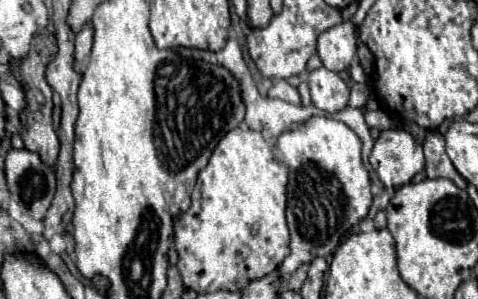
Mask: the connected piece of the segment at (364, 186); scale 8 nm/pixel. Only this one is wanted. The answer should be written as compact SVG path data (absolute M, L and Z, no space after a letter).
M311 116L307 122L285 130L279 136L275 156L289 168L287 226L291 232L291 252L279 266L279 274L281 278L285 278L291 276L301 264L311 262L317 256L331 254L347 236L347 232L355 224L359 224L359 220L367 214L373 196L369 190L369 174L361 162L361 142L351 128L343 126L343 122L337 122L327 116Z

